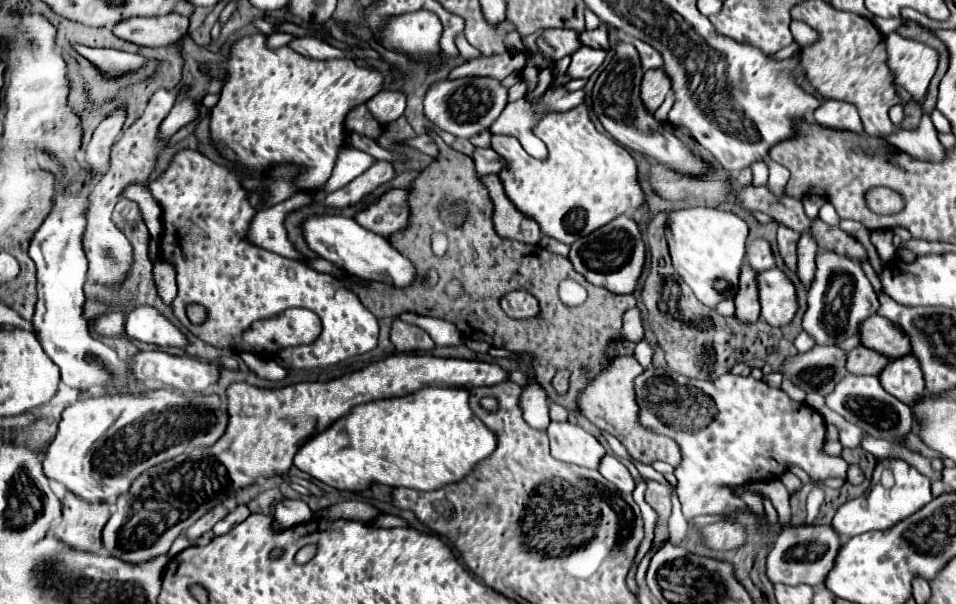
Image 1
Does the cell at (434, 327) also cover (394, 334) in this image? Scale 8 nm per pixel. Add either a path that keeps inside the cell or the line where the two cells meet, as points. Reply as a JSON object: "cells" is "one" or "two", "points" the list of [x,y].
{"cells":"two","points":[[398,317],[403,322],[424,330],[433,339],[436,347]]}

